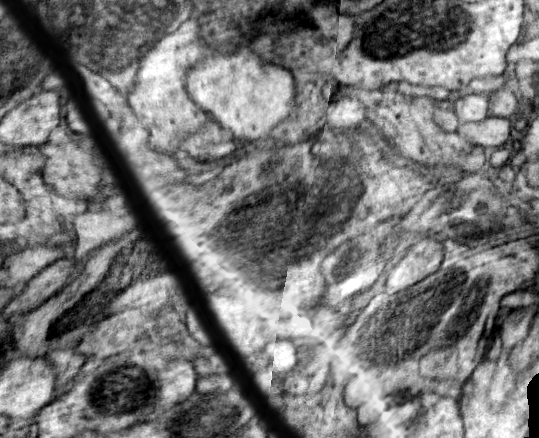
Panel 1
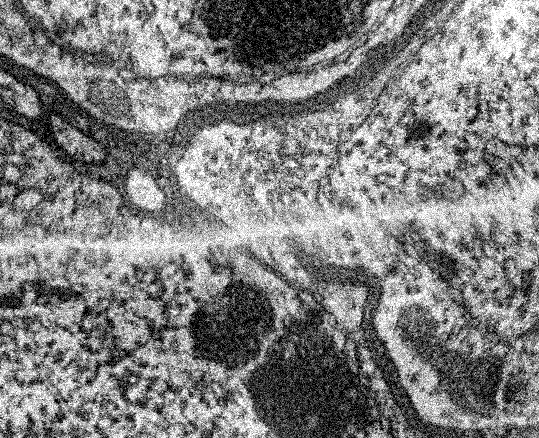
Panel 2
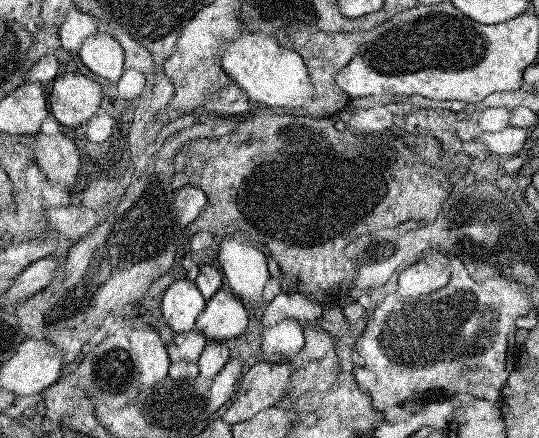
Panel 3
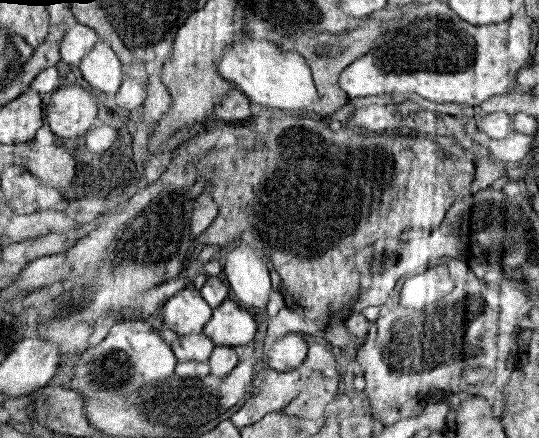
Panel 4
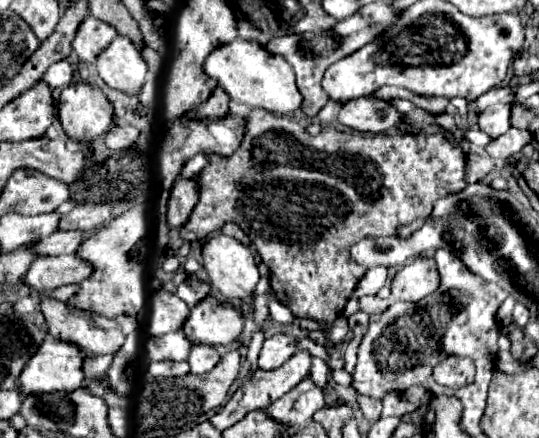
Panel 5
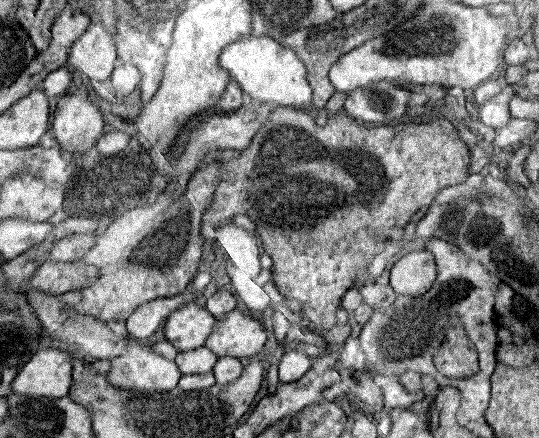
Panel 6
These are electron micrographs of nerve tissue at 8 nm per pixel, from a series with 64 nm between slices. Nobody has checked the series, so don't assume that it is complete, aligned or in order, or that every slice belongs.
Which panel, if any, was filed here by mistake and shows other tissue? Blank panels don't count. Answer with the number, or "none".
2

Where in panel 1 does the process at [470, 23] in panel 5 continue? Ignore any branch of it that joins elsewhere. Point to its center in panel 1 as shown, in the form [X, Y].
[423, 35]

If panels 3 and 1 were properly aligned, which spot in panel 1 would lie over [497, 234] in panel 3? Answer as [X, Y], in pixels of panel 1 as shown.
[490, 214]

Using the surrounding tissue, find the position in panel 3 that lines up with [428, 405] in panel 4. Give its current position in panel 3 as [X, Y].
[429, 403]

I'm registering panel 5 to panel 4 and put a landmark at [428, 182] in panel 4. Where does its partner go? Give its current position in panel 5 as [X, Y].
[413, 181]

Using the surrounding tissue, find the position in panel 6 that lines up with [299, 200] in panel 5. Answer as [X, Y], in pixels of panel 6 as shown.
[303, 191]

